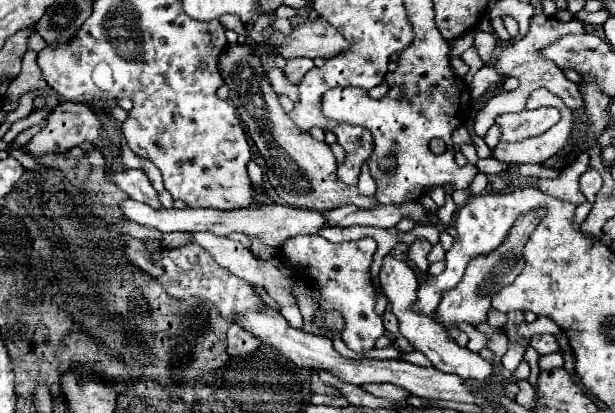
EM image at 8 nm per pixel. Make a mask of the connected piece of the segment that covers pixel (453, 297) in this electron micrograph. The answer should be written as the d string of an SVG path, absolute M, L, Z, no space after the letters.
M541 211L521 215L521 219L517 219L517 223L513 225L513 231L509 231L509 239L505 239L505 243L497 251L493 251L493 255L483 255L483 257L473 259L473 263L469 263L469 269L465 271L461 283L453 291L447 291L443 295L443 301L437 307L435 319L443 327L451 329L451 327L457 327L459 323L469 323L475 327L475 325L481 325L487 321L487 311L491 307L489 295L493 291L499 291L505 283L511 283L521 273L521 269L523 269L521 251L529 239L531 231L537 227L537 219L541 219Z

